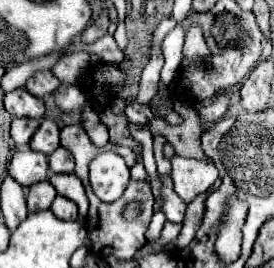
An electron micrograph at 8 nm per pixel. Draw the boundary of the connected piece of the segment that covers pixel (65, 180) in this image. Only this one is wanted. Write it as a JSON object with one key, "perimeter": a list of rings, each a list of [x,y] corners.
{"perimeter":[[[49,174],[49,182],[55,186],[59,196],[67,196],[71,198],[77,206],[79,206],[79,226],[85,226],[85,218],[87,218],[87,210],[89,210],[89,200],[85,196],[83,184],[75,174]]]}

